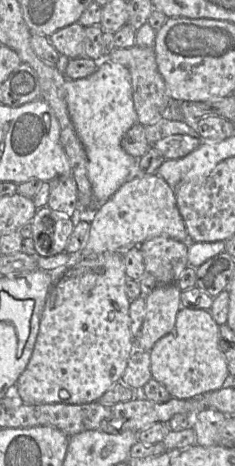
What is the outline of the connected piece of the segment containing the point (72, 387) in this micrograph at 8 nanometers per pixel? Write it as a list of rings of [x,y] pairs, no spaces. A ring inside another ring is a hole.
[[[122,252],[83,257],[64,272],[56,273],[56,280],[40,318],[31,358],[16,383],[17,394],[25,404],[96,402],[115,383],[121,381],[128,360],[135,350],[135,339],[130,328],[131,301],[126,294],[126,282]]]

